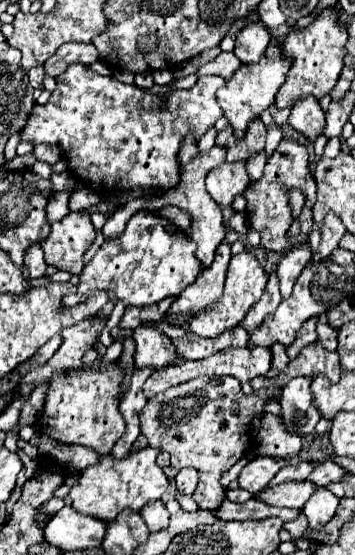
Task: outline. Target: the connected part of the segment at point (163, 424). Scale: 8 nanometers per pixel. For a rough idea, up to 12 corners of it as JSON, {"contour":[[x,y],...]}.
{"contour":[[194,378],[140,412],[150,446],[194,468],[200,510],[250,448],[280,388]]}

